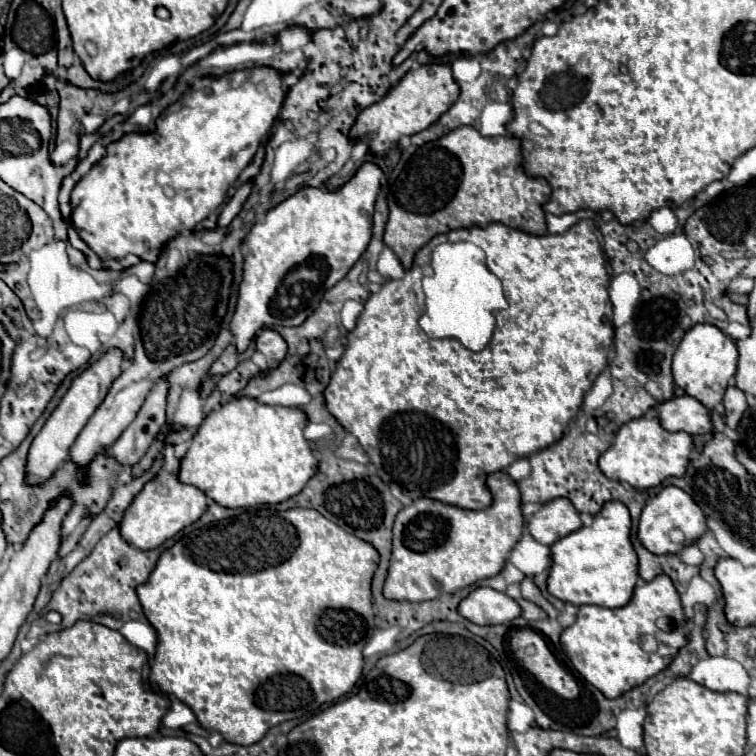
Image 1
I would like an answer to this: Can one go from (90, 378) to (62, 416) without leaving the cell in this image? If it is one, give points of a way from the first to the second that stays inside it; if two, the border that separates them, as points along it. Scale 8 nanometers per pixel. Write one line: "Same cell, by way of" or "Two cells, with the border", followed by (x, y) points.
Same cell, by way of (71, 395)

